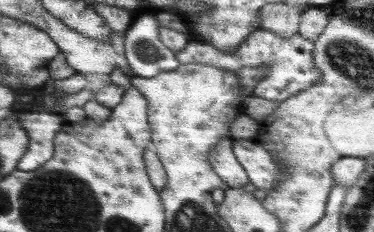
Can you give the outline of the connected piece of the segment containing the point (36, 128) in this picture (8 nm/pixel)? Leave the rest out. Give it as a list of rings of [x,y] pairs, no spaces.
[[[35,106],[28,111],[20,111],[20,122],[31,137],[27,154],[19,161],[18,170],[35,171],[50,162],[55,154],[55,136],[62,130],[65,122],[54,112],[47,111],[43,106]]]

